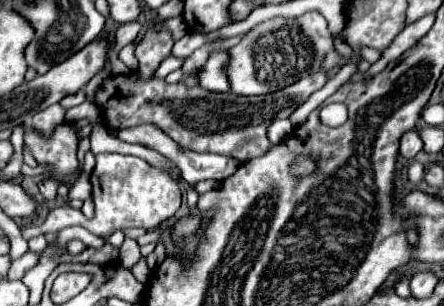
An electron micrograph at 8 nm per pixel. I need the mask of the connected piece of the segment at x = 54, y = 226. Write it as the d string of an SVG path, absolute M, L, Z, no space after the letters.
M101 153L95 157L97 165L91 173L91 185L93 185L93 201L95 201L95 215L87 219L81 210L76 210L68 204L63 204L49 211L47 219L37 227L25 227L23 237L31 239L45 233L59 233L66 227L81 226L93 235L99 235L107 239L119 229L127 227L143 227L143 229L155 229L163 221L171 219L179 205L181 205L181 191L177 181L155 167L151 167L147 161L131 155L119 155L119 153Z

